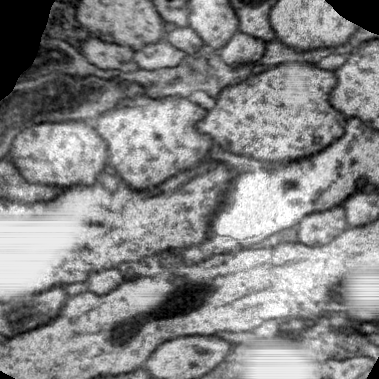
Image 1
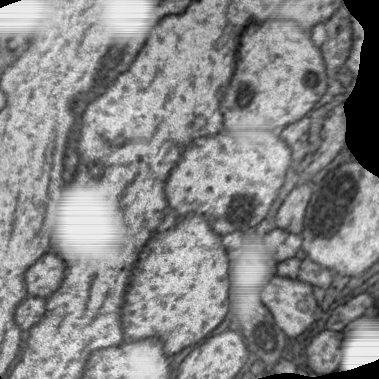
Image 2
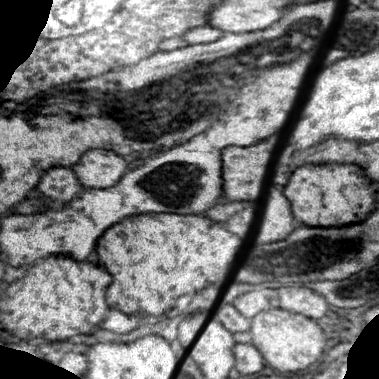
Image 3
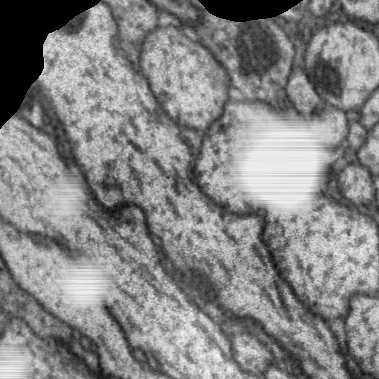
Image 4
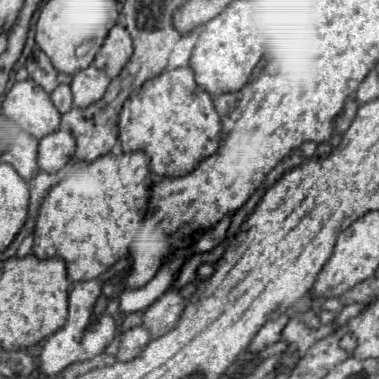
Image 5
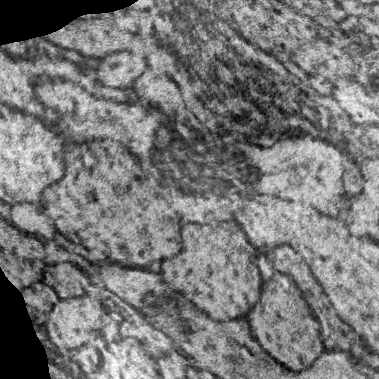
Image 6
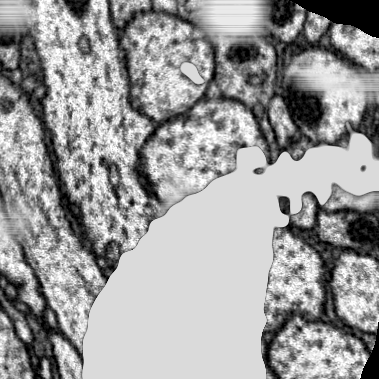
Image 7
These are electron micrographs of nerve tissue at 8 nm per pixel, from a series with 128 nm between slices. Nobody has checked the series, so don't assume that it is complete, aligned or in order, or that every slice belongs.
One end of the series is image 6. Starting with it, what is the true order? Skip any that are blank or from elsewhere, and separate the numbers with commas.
6, 3, 1, 5, 4, 7, 2

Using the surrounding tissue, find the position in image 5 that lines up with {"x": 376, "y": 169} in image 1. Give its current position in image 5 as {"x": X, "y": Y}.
{"x": 101, "y": 331}

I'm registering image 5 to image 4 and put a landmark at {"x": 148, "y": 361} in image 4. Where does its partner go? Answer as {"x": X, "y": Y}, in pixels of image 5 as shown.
{"x": 262, "y": 329}

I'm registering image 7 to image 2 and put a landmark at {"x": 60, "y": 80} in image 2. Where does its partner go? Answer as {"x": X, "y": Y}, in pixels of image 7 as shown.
{"x": 34, "y": 225}

